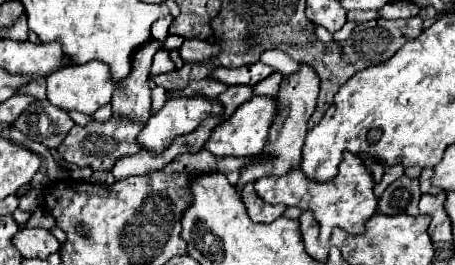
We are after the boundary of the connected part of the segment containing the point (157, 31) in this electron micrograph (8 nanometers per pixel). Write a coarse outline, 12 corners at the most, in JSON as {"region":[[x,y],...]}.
{"region":[[171,16],[157,20],[151,28],[153,38],[163,42],[169,36]]}

